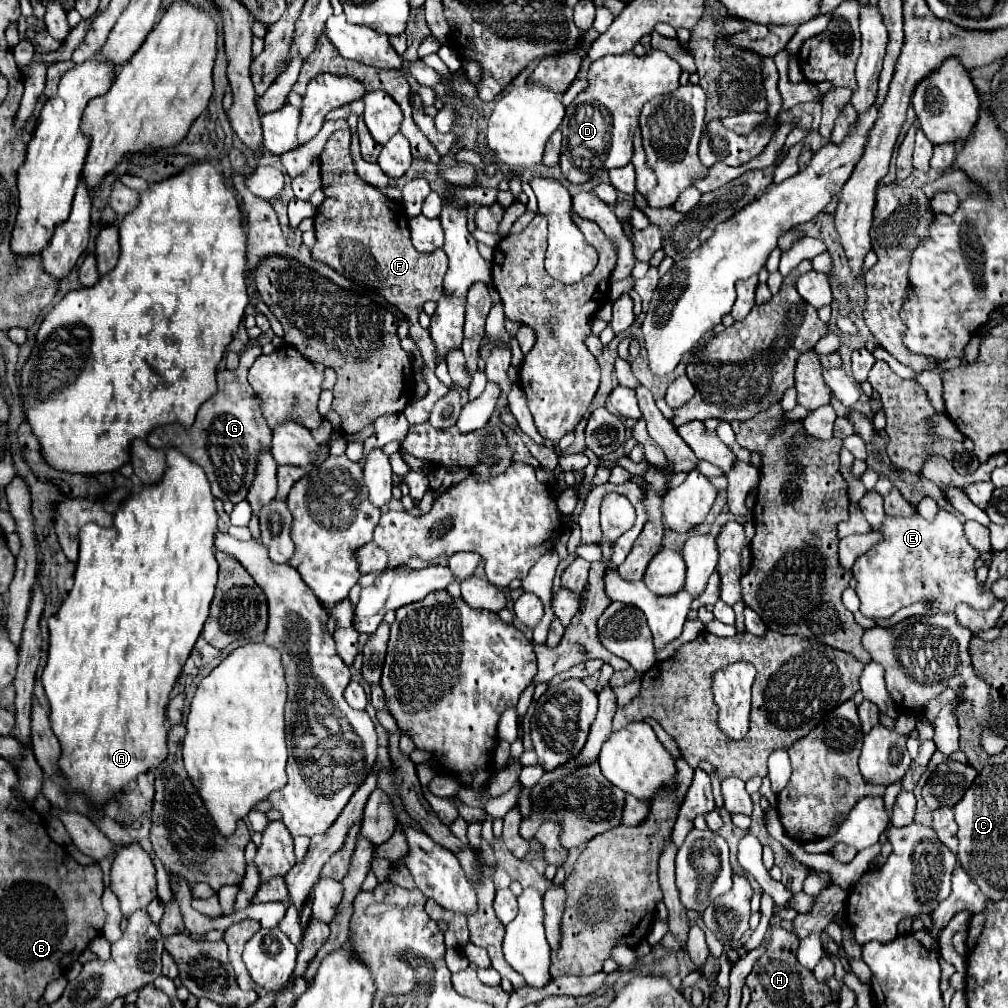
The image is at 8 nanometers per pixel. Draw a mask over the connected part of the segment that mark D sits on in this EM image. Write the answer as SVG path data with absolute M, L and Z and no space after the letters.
M651 50L647 56L625 52L591 62L587 74L591 86L567 106L561 124L563 148L559 166L567 182L585 184L599 174L599 168L611 170L629 164L633 156L633 132L643 104L657 94L673 92L679 86L681 72L681 66L661 50Z

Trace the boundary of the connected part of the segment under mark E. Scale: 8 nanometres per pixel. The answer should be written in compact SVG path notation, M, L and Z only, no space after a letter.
M939 510L933 522L927 522L919 514L911 518L887 516L879 532L885 534L885 540L875 544L853 564L853 576L857 580L855 590L861 600L861 612L867 618L891 618L899 608L919 600L933 602L931 614L951 612L961 602L975 610L993 604L993 592L983 590L983 584L975 578L979 552L969 546L963 524L955 514Z

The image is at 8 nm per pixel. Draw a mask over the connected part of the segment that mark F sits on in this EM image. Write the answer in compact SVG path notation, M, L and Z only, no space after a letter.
M337 130L325 144L321 160L321 176L323 176L323 192L325 198L315 214L315 236L317 242L313 246L313 258L329 264L337 272L347 278L361 282L369 288L381 292L389 304L397 306L405 318L409 320L409 336L417 342L419 352L423 354L425 368L423 374L429 384L429 392L423 400L411 402L403 414L409 424L423 424L429 420L429 414L439 398L443 398L449 388L443 386L433 370L435 370L435 346L427 330L419 326L419 314L423 312L423 304L427 300L439 300L443 294L443 276L447 272L447 256L443 250L435 250L431 254L417 252L411 244L407 230L407 214L399 202L385 198L377 188L367 184L355 174L353 160L349 154L351 134L347 130Z

